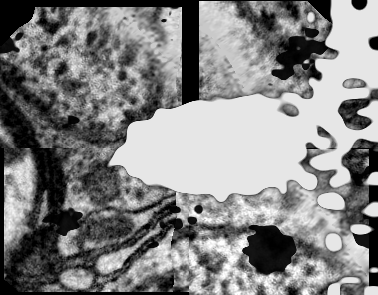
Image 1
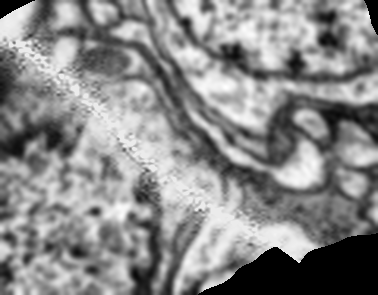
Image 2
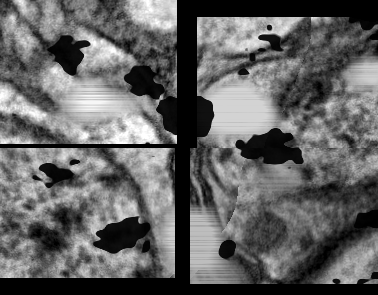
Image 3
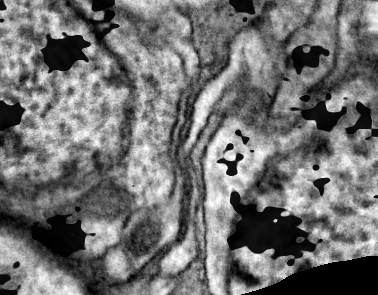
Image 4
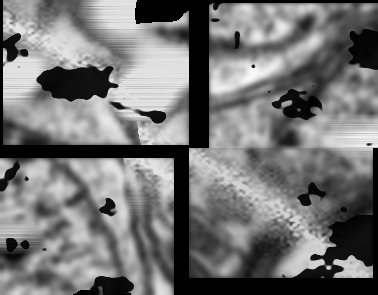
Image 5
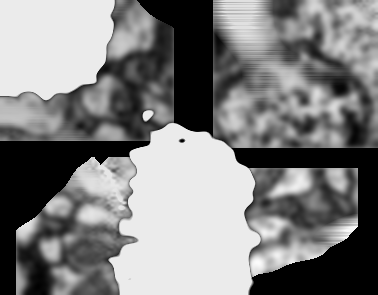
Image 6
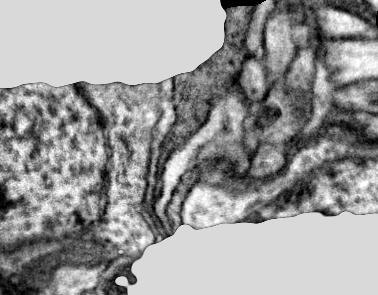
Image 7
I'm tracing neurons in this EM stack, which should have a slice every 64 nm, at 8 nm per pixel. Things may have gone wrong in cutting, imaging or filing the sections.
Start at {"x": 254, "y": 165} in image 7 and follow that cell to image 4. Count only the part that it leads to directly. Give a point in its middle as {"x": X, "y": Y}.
{"x": 290, "y": 99}

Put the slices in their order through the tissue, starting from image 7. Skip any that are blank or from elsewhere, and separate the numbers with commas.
7, 4, 2, 3, 6, 5, 1

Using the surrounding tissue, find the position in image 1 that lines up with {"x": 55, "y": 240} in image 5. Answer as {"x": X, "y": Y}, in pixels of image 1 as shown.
{"x": 188, "y": 277}

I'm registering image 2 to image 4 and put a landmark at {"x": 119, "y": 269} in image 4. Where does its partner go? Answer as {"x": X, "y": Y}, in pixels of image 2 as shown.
{"x": 58, "y": 46}

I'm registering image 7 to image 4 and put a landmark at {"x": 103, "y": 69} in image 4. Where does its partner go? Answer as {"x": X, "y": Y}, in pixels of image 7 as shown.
{"x": 81, "y": 122}

